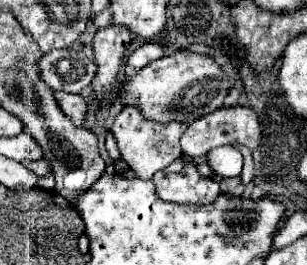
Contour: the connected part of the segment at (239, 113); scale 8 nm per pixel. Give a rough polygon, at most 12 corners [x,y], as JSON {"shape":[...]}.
{"shape":[[250,106],[202,118],[204,154],[232,142],[256,150],[262,138]]}

